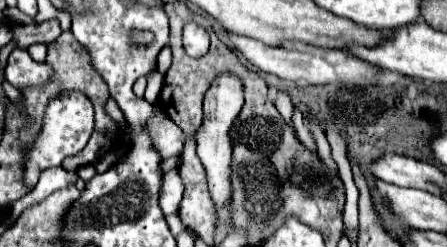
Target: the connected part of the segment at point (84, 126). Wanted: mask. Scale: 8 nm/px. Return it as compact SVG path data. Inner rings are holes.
M78 90L72 92L62 92L56 98L52 98L52 102L46 106L46 114L42 120L42 128L34 140L34 144L28 148L28 152L24 152L24 186L34 188L40 174L46 168L52 166L60 166L62 160L66 156L74 156L78 154L94 128L94 110L92 110L92 102L88 100L86 94L80 94Z

